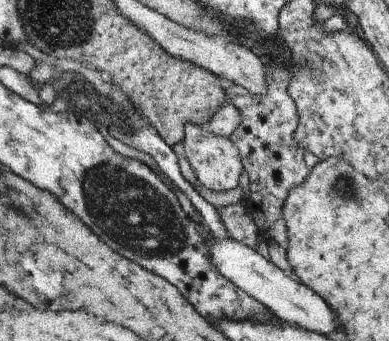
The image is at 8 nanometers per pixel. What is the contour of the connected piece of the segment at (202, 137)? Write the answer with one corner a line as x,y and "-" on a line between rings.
186,124
183,145
186,158
201,186
214,192
228,192
239,186
243,165
238,148
230,142
229,138
214,136
206,126

